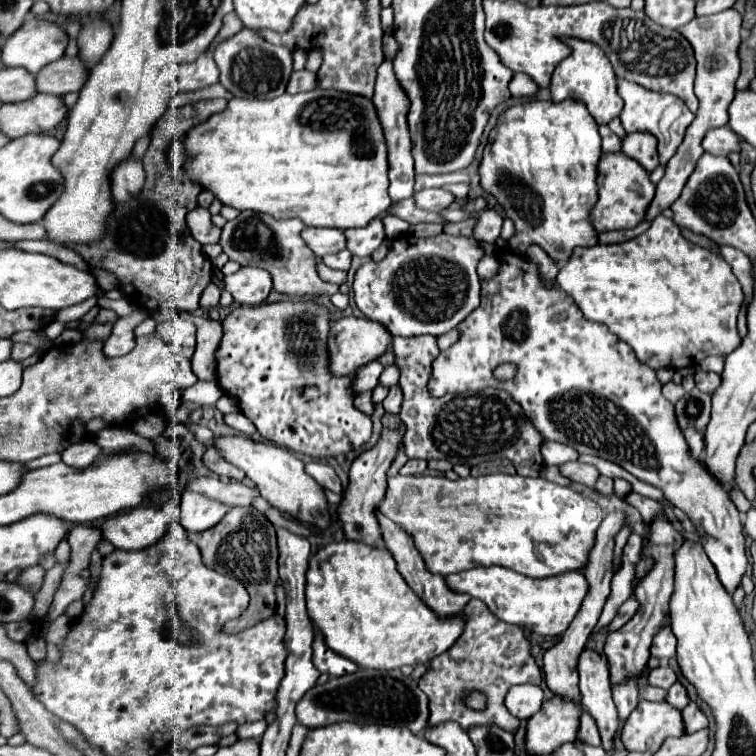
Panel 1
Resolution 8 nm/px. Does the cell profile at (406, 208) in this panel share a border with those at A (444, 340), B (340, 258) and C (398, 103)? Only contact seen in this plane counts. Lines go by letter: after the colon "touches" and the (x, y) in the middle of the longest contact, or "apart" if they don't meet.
A: apart
B: apart
C: touches (401, 199)

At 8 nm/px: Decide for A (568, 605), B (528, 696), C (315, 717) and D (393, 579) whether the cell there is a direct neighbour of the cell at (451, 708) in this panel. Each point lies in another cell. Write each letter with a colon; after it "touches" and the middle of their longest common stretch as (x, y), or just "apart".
A: touches (495, 616)
B: touches (507, 693)
C: touches (427, 698)
D: touches (454, 642)

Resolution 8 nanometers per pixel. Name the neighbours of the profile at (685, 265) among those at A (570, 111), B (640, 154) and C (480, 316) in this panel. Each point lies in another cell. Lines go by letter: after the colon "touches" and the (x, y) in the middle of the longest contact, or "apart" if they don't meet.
A: touches (574, 248)
B: apart
C: touches (606, 326)

